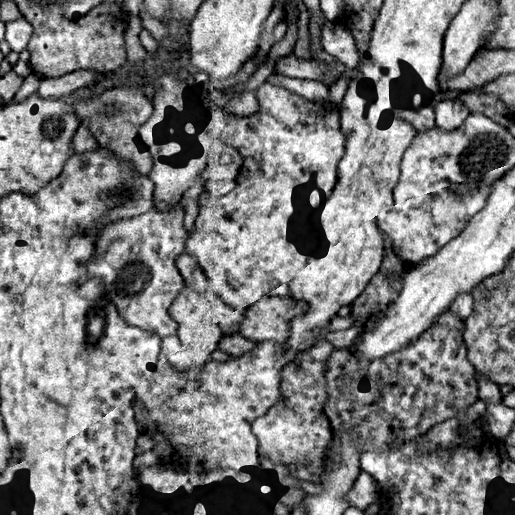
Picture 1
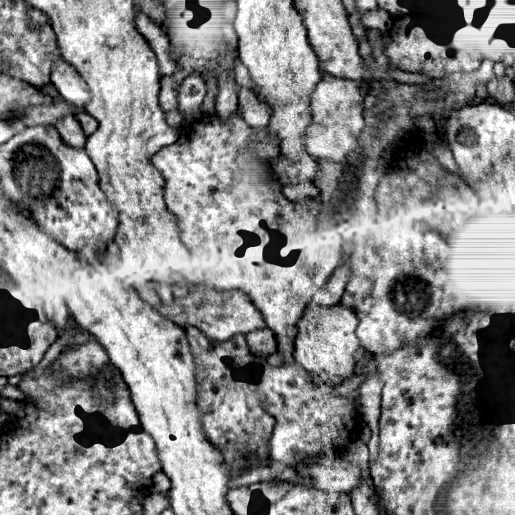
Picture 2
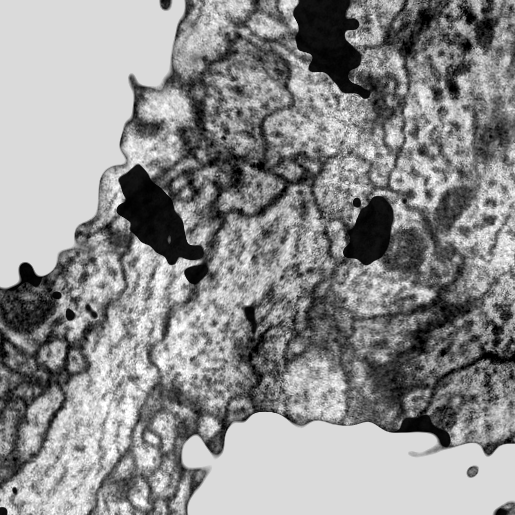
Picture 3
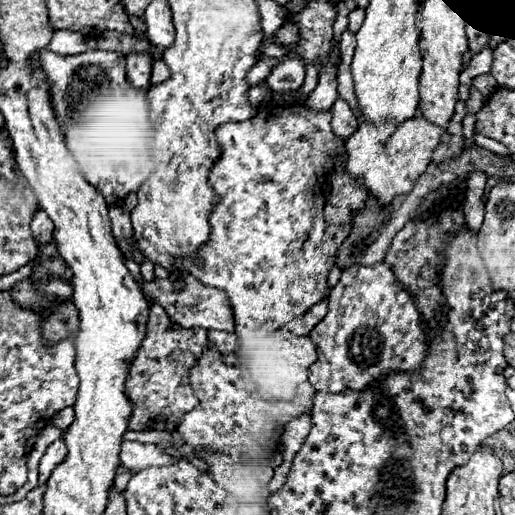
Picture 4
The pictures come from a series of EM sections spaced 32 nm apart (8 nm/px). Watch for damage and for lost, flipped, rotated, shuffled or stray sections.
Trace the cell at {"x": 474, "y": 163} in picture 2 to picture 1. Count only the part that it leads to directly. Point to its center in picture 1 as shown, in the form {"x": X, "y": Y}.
{"x": 21, "y": 149}

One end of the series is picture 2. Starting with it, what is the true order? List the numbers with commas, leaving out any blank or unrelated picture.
2, 4, 3, 1

